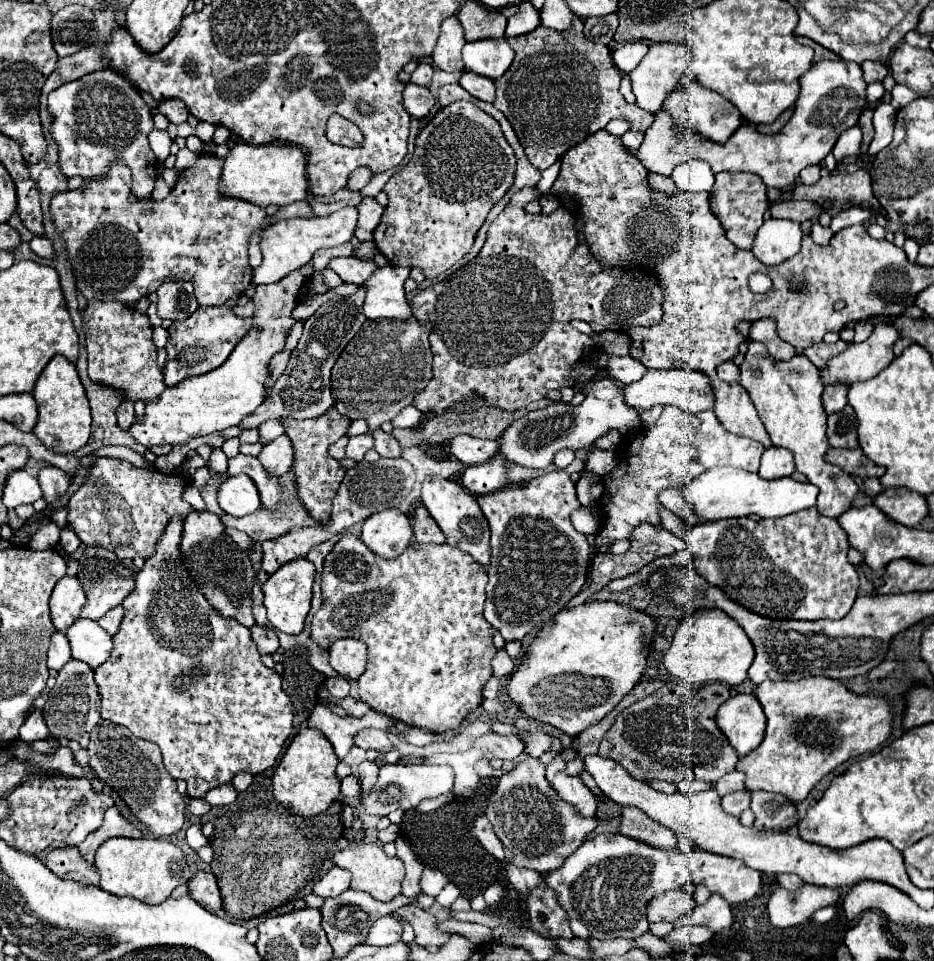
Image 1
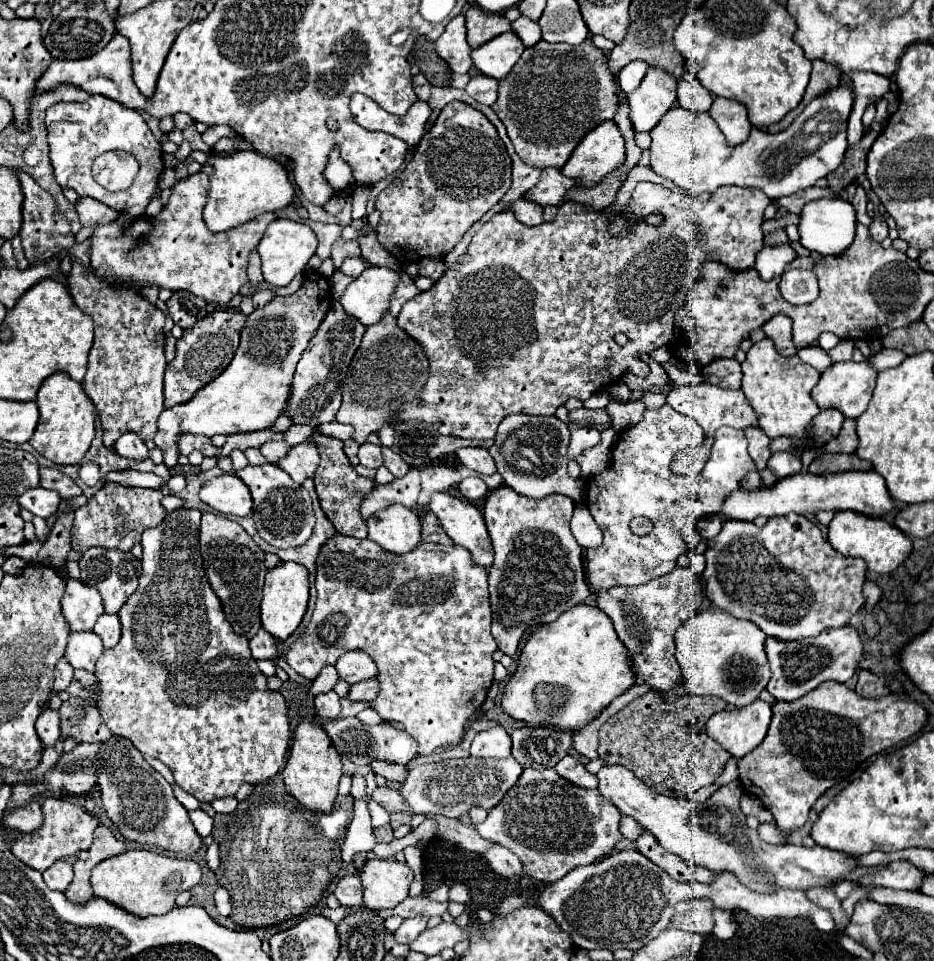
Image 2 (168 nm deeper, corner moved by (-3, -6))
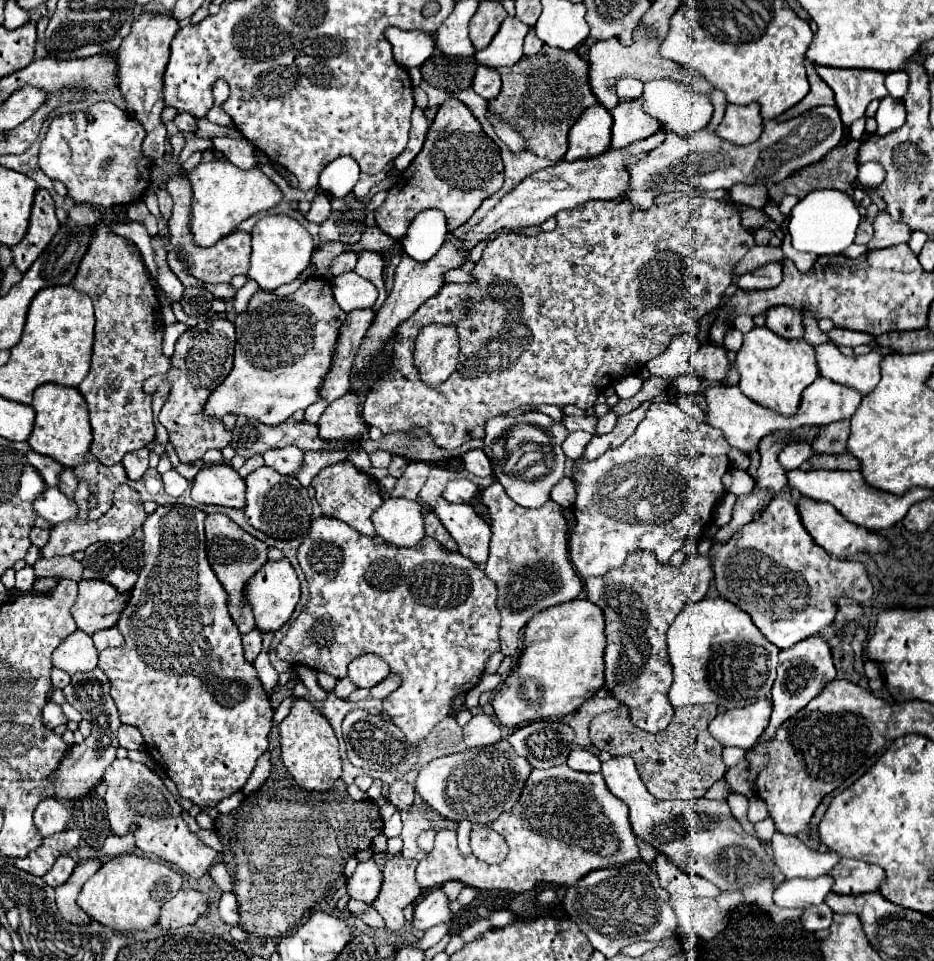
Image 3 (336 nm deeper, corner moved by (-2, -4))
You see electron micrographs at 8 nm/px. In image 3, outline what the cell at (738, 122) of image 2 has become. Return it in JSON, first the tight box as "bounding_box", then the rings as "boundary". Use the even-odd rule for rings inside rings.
{"bounding_box":[716,102,762,144],"boundary":[[[752,102],[748,106],[728,104],[722,124],[716,134],[734,144],[752,144],[762,134],[762,116],[760,104]]]}

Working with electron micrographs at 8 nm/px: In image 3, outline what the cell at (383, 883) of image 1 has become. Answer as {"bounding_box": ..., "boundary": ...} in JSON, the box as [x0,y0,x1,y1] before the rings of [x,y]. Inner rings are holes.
{"bounding_box":[372,856,422,932],"boundary":[[[392,856],[384,864],[384,884],[372,906],[380,912],[390,932],[400,932],[404,928],[406,920],[402,910],[422,894],[422,886],[414,878],[416,866],[416,860],[406,860],[402,856]]]}

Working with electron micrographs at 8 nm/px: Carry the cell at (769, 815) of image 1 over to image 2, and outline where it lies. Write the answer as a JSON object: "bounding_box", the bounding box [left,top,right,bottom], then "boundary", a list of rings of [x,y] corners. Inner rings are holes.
{"bounding_box":[759,822,785,844],"boundary":[[[767,822],[767,824],[759,824],[759,836],[769,842],[769,844],[781,844],[785,838],[783,838],[783,830],[779,826],[775,826],[773,822]]]}

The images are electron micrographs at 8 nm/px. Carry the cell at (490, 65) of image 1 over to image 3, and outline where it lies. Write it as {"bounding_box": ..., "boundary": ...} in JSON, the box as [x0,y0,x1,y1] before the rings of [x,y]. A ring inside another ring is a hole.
{"bounding_box":[476,18,530,68],"boundary":[[[506,18],[492,38],[488,48],[476,52],[478,64],[500,68],[500,66],[514,66],[522,58],[522,44],[526,34],[530,32],[528,24],[522,24],[518,18]]]}

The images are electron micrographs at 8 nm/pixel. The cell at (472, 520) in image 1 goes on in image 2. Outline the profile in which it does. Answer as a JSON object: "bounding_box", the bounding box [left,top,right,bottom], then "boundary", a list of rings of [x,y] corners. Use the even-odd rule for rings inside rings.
{"bounding_box":[429,492,493,568],"boundary":[[[435,492],[431,496],[429,510],[439,518],[453,544],[461,544],[471,552],[475,564],[483,568],[493,564],[491,538],[483,514],[473,504],[459,500],[449,492]]]}

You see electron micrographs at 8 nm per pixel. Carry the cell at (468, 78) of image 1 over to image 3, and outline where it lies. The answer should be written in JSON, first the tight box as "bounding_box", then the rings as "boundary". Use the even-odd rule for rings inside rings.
{"bounding_box":[472,66,500,100],"boundary":[[[478,66],[472,88],[476,94],[480,94],[486,100],[492,100],[500,94],[500,74],[496,68],[488,68],[488,66]]]}

